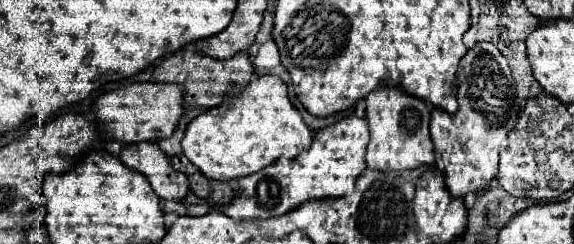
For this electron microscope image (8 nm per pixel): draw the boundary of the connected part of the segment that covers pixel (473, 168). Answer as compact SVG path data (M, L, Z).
M477 43L467 51L457 67L457 81L459 111L449 115L441 109L435 109L431 115L435 167L443 173L445 187L453 199L489 189L489 183L497 177L499 153L507 147L509 131L515 127L519 115L517 89L511 69L507 59L493 43Z

